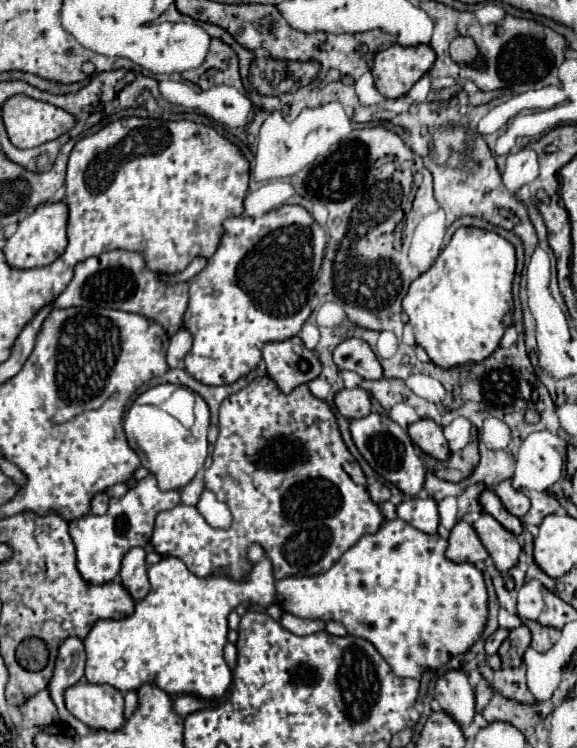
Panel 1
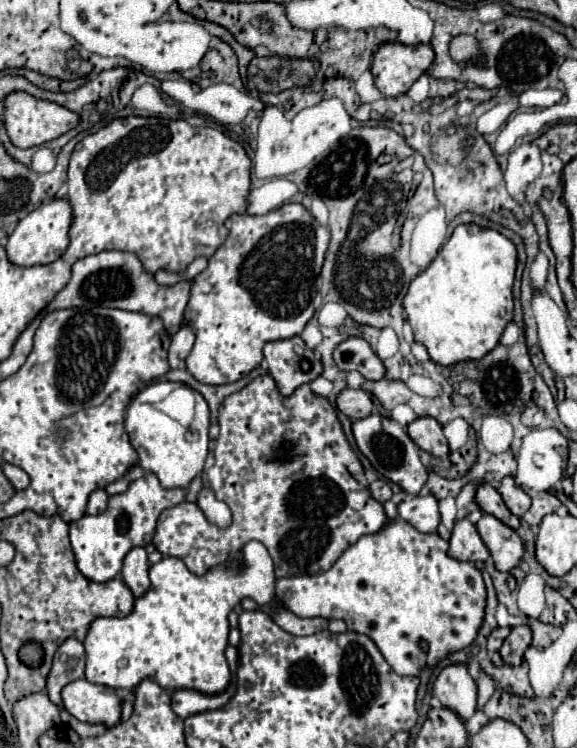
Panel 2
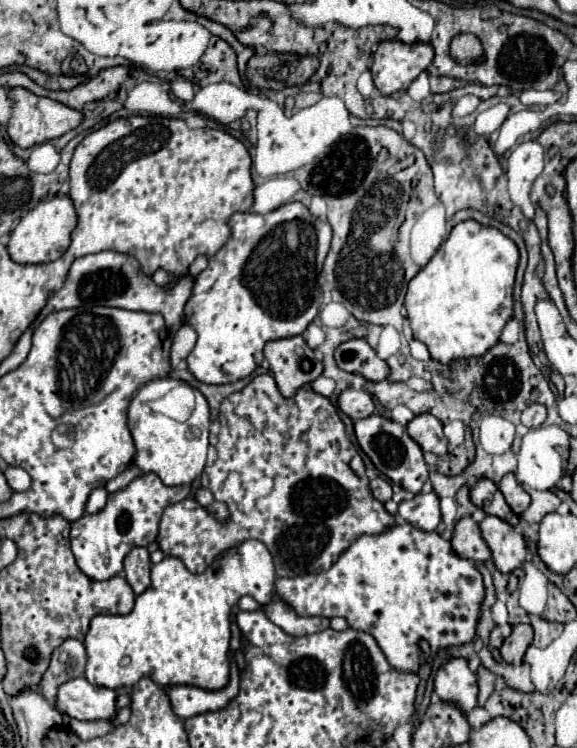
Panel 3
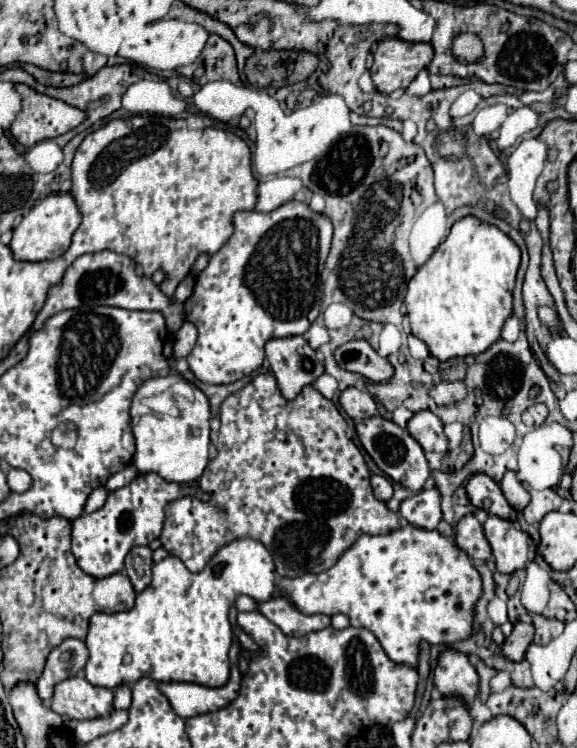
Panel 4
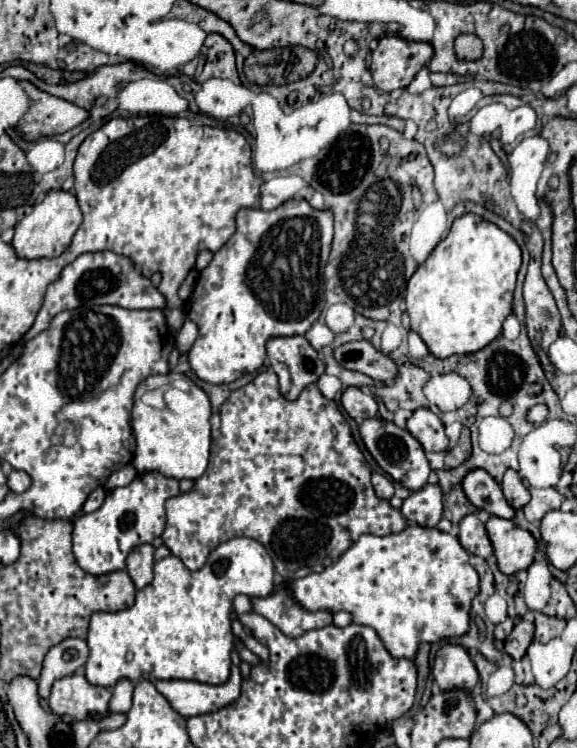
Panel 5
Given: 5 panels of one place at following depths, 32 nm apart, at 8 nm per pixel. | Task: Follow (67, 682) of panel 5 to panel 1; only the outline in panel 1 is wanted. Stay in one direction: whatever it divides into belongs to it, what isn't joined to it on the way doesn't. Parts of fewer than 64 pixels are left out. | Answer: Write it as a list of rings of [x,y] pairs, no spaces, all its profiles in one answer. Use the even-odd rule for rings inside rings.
[[[78,682],[66,690],[66,708],[94,730],[116,732],[126,724],[124,694],[112,686]]]

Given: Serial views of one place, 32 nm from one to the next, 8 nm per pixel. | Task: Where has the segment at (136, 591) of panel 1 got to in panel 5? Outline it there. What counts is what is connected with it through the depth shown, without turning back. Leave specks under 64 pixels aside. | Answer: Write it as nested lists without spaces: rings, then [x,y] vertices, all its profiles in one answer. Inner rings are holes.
[[[150,544],[136,546],[126,558],[126,572],[132,578],[136,590],[148,586],[152,582],[152,564],[154,564],[154,548]]]

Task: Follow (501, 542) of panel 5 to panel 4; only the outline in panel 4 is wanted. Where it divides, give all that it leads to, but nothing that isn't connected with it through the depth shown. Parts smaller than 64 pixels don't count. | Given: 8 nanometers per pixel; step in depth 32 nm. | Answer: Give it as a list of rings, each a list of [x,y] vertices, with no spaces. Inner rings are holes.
[[[488,516],[482,528],[496,558],[498,572],[512,574],[514,570],[526,566],[532,544],[526,532],[516,530],[516,524],[510,520],[500,520],[498,516]]]

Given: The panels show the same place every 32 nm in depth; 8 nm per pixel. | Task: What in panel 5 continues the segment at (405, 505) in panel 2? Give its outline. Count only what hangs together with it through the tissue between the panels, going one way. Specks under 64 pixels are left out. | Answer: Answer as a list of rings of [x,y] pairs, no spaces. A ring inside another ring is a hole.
[[[432,484],[432,486],[424,486],[418,492],[412,492],[404,500],[400,512],[408,522],[416,522],[418,526],[434,528],[442,518],[442,490],[440,490],[440,486]]]

